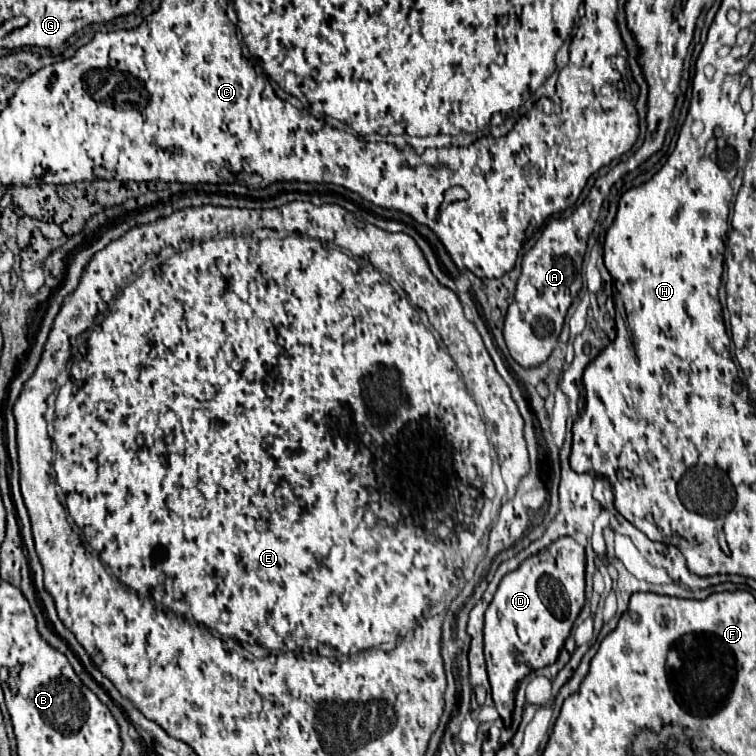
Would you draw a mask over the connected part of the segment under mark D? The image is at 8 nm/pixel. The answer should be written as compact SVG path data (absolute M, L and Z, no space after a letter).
M561 537L529 559L525 559L519 569L507 573L497 587L493 601L485 611L485 659L487 673L493 687L495 709L501 715L505 727L511 727L511 715L515 707L515 691L525 675L545 665L557 661L571 627L585 605L585 549L577 545L571 537Z

